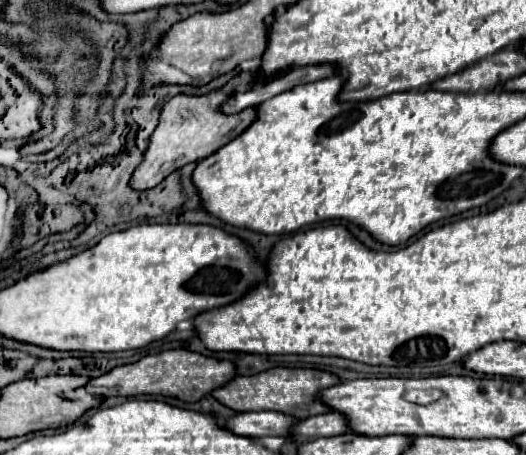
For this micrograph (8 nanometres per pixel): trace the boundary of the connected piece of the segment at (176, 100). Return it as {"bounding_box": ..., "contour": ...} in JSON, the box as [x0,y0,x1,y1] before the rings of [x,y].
{"bounding_box":[129,71,255,191],"contour":[[[243,71],[233,81],[229,81],[221,91],[213,91],[203,97],[177,95],[171,101],[167,101],[161,111],[159,125],[149,137],[149,147],[143,153],[143,161],[137,165],[137,169],[129,179],[129,187],[135,191],[151,189],[159,185],[173,171],[181,169],[183,165],[195,163],[199,159],[205,159],[207,155],[215,153],[219,147],[229,143],[233,137],[237,137],[241,131],[245,131],[245,127],[249,127],[249,123],[255,119],[255,109],[249,107],[237,115],[223,115],[219,111],[219,105],[227,97],[231,97],[231,93],[239,85],[253,85],[253,81],[255,81],[255,71]]]}

